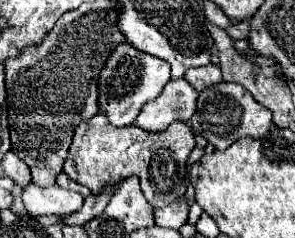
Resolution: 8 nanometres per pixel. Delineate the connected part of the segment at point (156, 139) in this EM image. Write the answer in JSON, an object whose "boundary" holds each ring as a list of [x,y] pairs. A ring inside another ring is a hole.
{"boundary":[[[99,112],[75,128],[63,172],[71,180],[87,186],[91,192],[99,192],[107,182],[139,176],[147,202],[153,208],[161,208],[185,194],[185,164],[193,148],[195,134],[185,122],[177,120],[165,132],[145,132],[141,128],[121,132],[109,124],[103,112]]]}

